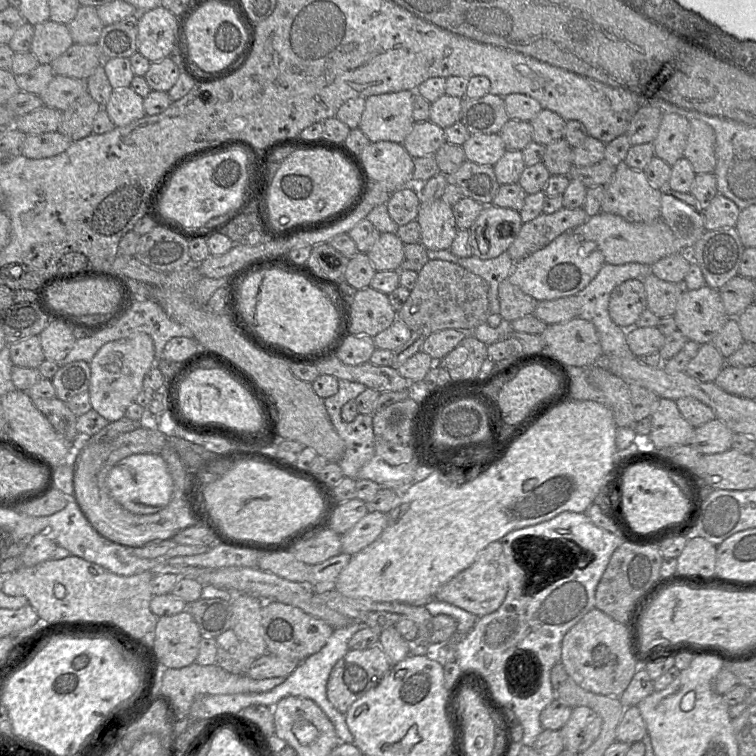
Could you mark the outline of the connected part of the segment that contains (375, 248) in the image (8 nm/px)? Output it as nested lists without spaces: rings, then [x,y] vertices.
[[[380,233],[366,253],[376,271],[400,270],[404,243],[395,233]]]

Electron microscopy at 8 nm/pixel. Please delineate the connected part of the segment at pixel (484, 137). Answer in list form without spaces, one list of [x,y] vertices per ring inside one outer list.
[[[499,133],[473,134],[462,145],[462,148],[466,160],[493,166],[507,151]]]

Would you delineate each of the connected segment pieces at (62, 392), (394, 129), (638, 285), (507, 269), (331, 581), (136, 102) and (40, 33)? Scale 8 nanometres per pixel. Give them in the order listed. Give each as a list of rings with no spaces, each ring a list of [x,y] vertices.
[[[83,360],[60,367],[51,380],[56,397],[66,403],[75,395],[88,391],[90,376],[90,365]]]
[[[415,91],[374,95],[365,99],[359,129],[370,143],[403,143],[414,125]]]
[[[629,279],[616,286],[609,299],[609,315],[614,323],[628,330],[636,326],[636,323],[646,309],[646,291],[642,279]]]
[[[441,249],[427,250],[427,256],[429,260],[453,262],[484,278],[488,283],[489,311],[490,313],[500,312],[499,284],[509,277],[515,263],[508,252],[503,252],[495,258],[480,259],[475,255],[459,257],[450,249]]]
[[[340,553],[323,563],[311,566],[308,587],[314,594],[322,594],[335,589],[340,572],[349,564],[351,555]]]
[[[130,86],[113,89],[103,108],[114,127],[126,126],[145,115],[143,98]]]
[[[51,19],[33,26],[31,52],[41,64],[51,64],[73,44],[67,25]]]

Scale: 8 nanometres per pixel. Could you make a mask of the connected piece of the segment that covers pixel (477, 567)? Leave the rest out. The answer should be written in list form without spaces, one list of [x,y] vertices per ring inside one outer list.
[[[494,541],[478,554],[471,566],[441,586],[434,599],[457,606],[477,617],[483,617],[501,606],[507,591],[507,559],[501,542]]]

